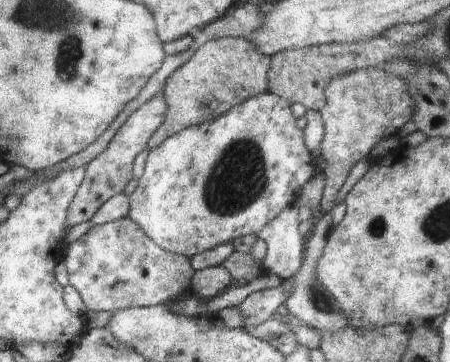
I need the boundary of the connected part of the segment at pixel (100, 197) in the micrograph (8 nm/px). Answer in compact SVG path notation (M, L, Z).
M155 95L127 116L124 124L117 130L107 147L97 157L86 164L84 179L81 181L68 208L68 229L81 222L87 222L104 204L125 190L133 178L132 169L137 155L147 149L147 141L165 120L168 104L159 95Z

